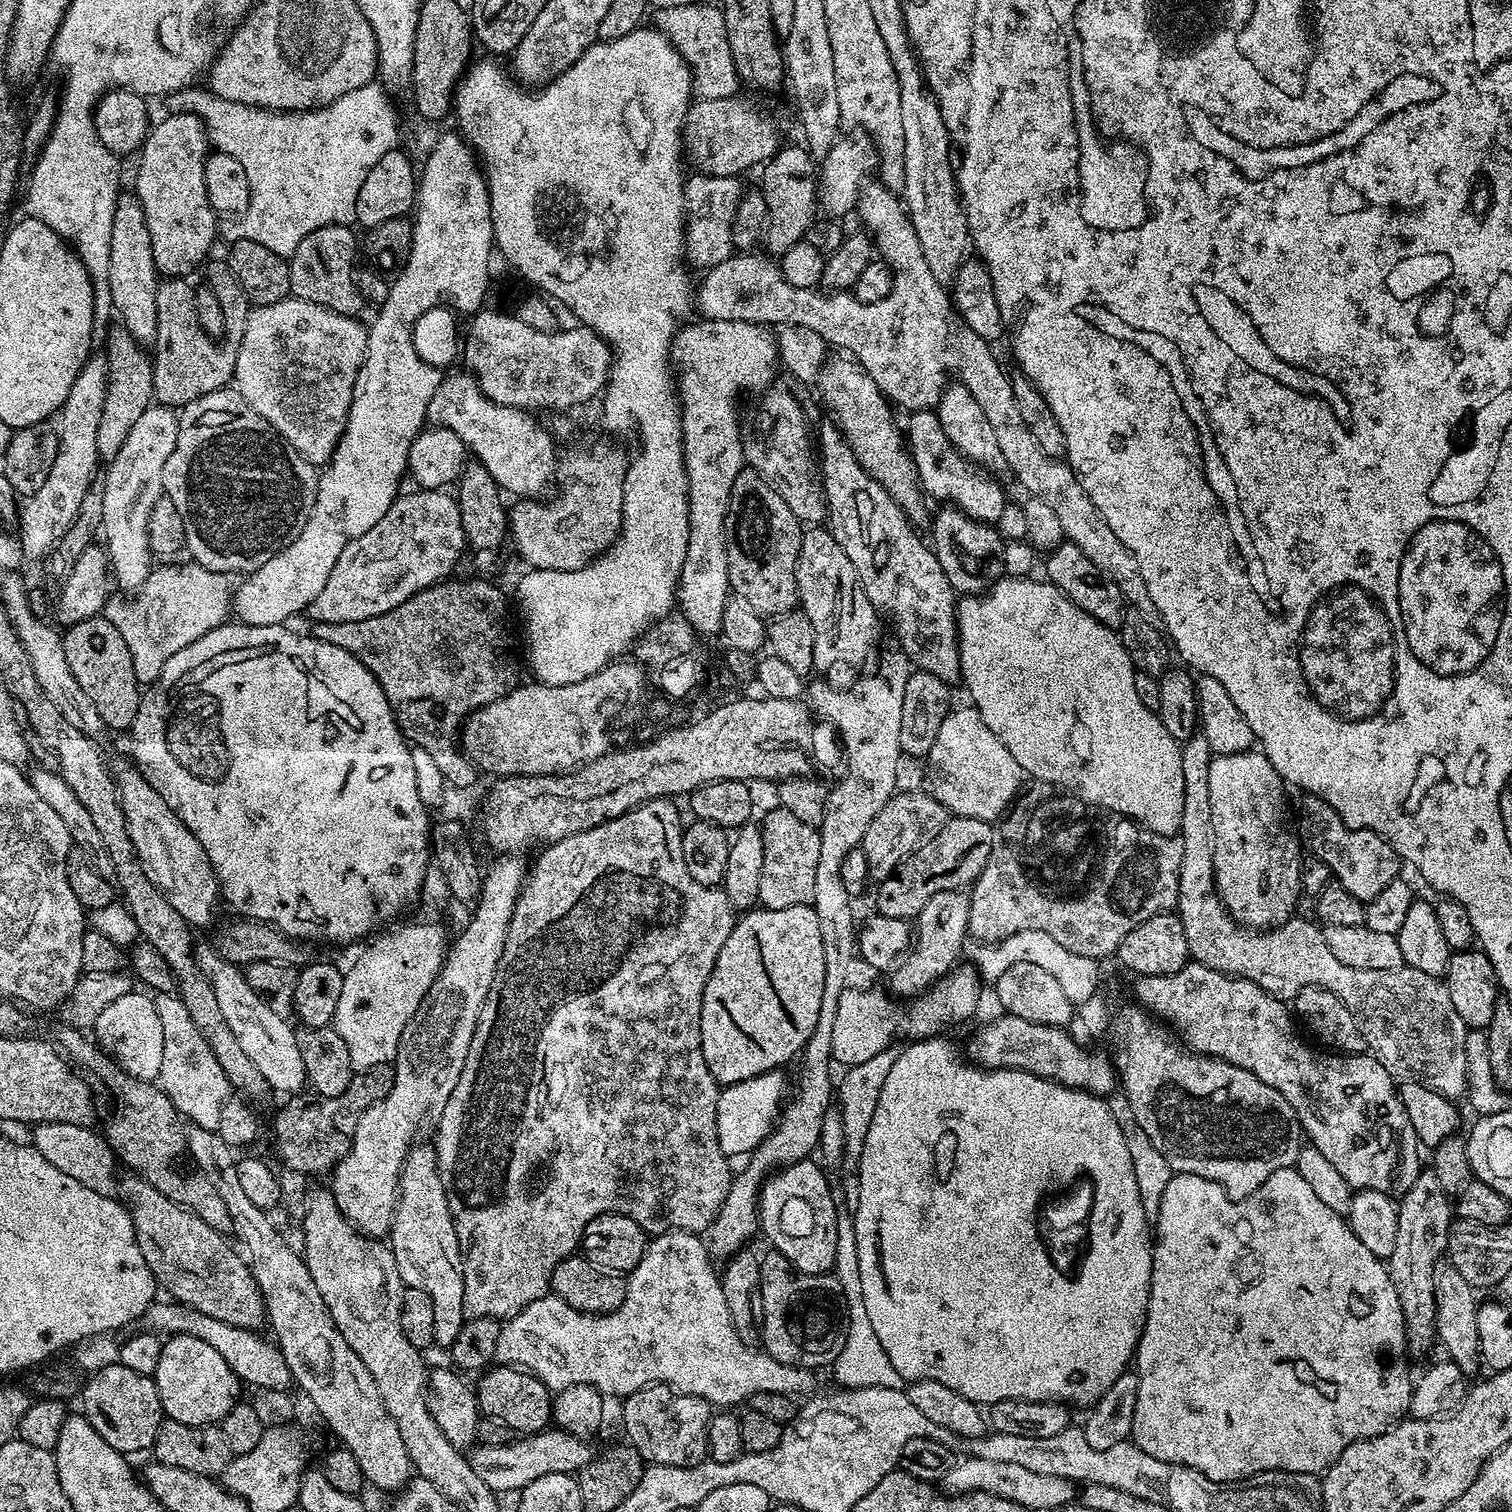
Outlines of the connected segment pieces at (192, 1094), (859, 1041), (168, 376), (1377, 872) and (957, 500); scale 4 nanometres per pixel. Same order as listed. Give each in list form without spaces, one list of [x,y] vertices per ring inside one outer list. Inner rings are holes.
[[[157,995],[155,1001],[158,1019],[162,1022],[162,1066],[158,1077],[159,1087],[164,1089],[170,1102],[174,1102],[181,1117],[189,1125],[215,1132],[218,1117],[222,1114],[222,1106],[230,1098],[226,1074],[222,1074],[214,1051],[194,1026],[179,995]]]
[[[957,965],[955,967],[954,971],[945,973],[944,976],[940,977],[939,980],[937,980],[934,984],[932,984],[926,991],[922,992],[921,994],[918,994],[914,996],[907,1004],[908,1006],[902,1008],[900,1005],[892,1002],[891,998],[893,997],[885,990],[866,990],[864,992],[861,992],[858,988],[852,988],[852,986],[845,987],[845,990],[842,992],[842,994],[839,996],[839,1002],[838,1002],[838,1011],[834,1018],[834,1027],[833,1027],[833,1033],[831,1034],[831,1054],[833,1061],[838,1065],[839,1063],[842,1064],[844,1068],[849,1068],[854,1065],[862,1064],[862,1062],[865,1062],[869,1058],[872,1058],[872,1056],[875,1056],[878,1054],[878,1052],[882,1051],[884,1048],[891,1046],[891,1044],[895,1043],[896,1039],[899,1039],[898,1036],[908,1036],[907,1039],[910,1040],[917,1040],[917,1039],[925,1039],[926,1037],[929,1037],[930,1035],[933,1035],[935,1032],[934,1030],[938,1029],[944,1022],[948,1021],[950,1018],[954,1016],[958,1016],[960,1018],[966,1018],[973,1014],[974,1010],[978,1006],[978,1002],[980,1000],[980,984],[982,985],[982,980],[979,975],[979,971],[973,966],[960,966]]]
[[[168,278],[156,293],[158,326],[154,341],[156,364],[154,360],[150,368],[152,390],[157,405],[173,410],[183,409],[185,404],[229,387],[236,370],[235,355],[227,347],[221,352],[212,352],[217,341],[200,329],[196,321],[196,296],[188,283],[184,278]]]
[[[1305,795],[1304,809],[1300,812],[1300,828],[1298,832],[1305,841],[1312,843],[1311,851],[1317,858],[1326,862],[1333,877],[1340,887],[1347,890],[1349,897],[1361,902],[1367,902],[1378,898],[1386,886],[1392,881],[1390,872],[1399,877],[1402,872],[1402,862],[1397,856],[1390,856],[1390,849],[1384,846],[1384,840],[1380,836],[1374,838],[1374,832],[1368,828],[1353,828],[1320,796]],[[1366,870],[1366,872],[1364,872]],[[1366,876],[1380,880],[1378,884],[1364,882]]]
[[[935,411],[913,412],[910,419],[912,421],[909,422],[908,428],[906,424],[906,442],[910,447],[921,489],[931,499],[933,496],[936,500],[944,500],[940,502],[947,502],[951,507],[964,512],[971,520],[978,520],[989,526],[995,525],[996,520],[1002,518],[1002,510],[1006,507],[1003,490],[994,481],[987,480],[992,478],[974,470],[969,461],[960,464],[964,457],[950,443],[948,435],[945,432],[936,432],[940,418]]]

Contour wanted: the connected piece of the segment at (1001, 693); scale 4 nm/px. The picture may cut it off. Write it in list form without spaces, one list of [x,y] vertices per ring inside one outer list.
[[[1001,578],[992,585],[990,591],[983,598],[964,598],[958,604],[958,631],[960,634],[960,669],[962,671],[962,678],[964,684],[968,686],[968,692],[972,695],[971,703],[982,714],[984,721],[996,734],[998,734],[1004,745],[1010,750],[1010,754],[1014,754],[1014,758],[1018,762],[1018,766],[1022,766],[1022,770],[1029,776],[1042,778],[1043,780],[1050,781],[1053,786],[1059,786],[1061,789],[1067,790],[1072,784],[1072,780],[1068,780],[1068,776],[1072,776],[1072,768],[1068,768],[1068,748],[1064,748],[1064,740],[1068,740],[1068,724],[1072,724],[1072,704],[1076,704],[1076,684],[1136,684],[1136,672],[1132,666],[1132,659],[1126,654],[1126,650],[1122,646],[1119,635],[1113,629],[1107,628],[1102,622],[1098,622],[1094,618],[1090,618],[1090,614],[1086,614],[1078,606],[1074,606],[1074,602],[1070,602],[1068,597],[1051,582],[1045,582],[1043,579],[1036,580],[1037,578]]]

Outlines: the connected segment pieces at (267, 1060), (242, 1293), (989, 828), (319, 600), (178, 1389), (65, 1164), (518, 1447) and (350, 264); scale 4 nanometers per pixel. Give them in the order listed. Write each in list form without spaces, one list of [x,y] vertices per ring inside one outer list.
[[[197,947],[196,960],[205,978],[213,986],[214,995],[218,998],[219,1009],[226,1018],[226,1024],[238,1038],[239,1045],[246,1050],[247,1057],[258,1066],[258,1070],[262,1070],[269,1089],[300,1088],[303,1084],[305,1087],[309,1074],[308,1069],[304,1067],[302,1050],[298,1050],[297,1029],[291,1028],[283,1020],[285,1017],[275,1012],[271,1004],[249,986],[243,971],[239,967],[236,969],[231,959],[225,958],[215,947],[212,948]]]
[[[140,1182],[140,1185],[133,1190],[130,1211],[136,1226],[136,1240],[139,1241],[144,1257],[152,1268],[152,1275],[163,1287],[164,1284],[168,1287],[167,1295],[173,1301],[188,1305],[212,1318],[222,1319],[234,1327],[253,1330],[260,1330],[263,1325],[265,1327],[264,1295],[261,1294],[260,1286],[252,1274],[249,1261],[243,1255],[240,1257],[228,1245],[229,1237],[225,1233],[206,1226],[202,1218],[198,1218],[182,1205],[167,1200],[161,1192],[154,1190],[147,1182]]]
[[[952,816],[945,819],[944,825],[936,829],[931,836],[925,839],[919,848],[914,849],[907,858],[893,868],[889,876],[883,877],[879,881],[880,889],[876,892],[876,904],[879,915],[882,916],[903,916],[911,917],[934,898],[934,894],[941,892],[943,888],[955,888],[957,886],[968,886],[979,878],[980,872],[986,867],[989,860],[993,859],[992,836],[994,840],[994,828],[987,820],[978,818],[966,818],[965,816]]]
[[[444,490],[405,491],[397,495],[391,506],[358,538],[354,538],[338,554],[338,562],[334,562],[334,570],[330,570],[330,578],[326,578],[326,586],[318,590],[306,608],[307,614],[328,626],[338,622],[350,622],[359,625],[366,618],[375,618],[378,614],[389,612],[402,602],[406,602],[416,592],[429,588],[445,578],[451,577],[460,560],[460,555],[466,552],[466,533],[464,518],[460,516],[457,497]]]
[[[169,1335],[154,1373],[167,1419],[183,1424],[216,1424],[241,1399],[242,1381],[208,1341],[192,1335]]]
[[[38,1124],[31,1129],[30,1143],[38,1149],[42,1158],[46,1158],[46,1162],[50,1162],[55,1168],[61,1168],[72,1178],[78,1178],[82,1186],[95,1192],[115,1193],[117,1153],[101,1133],[100,1137],[92,1130],[82,1124]]]
[[[556,1426],[549,1427],[547,1430],[536,1430],[531,1434],[521,1436],[524,1436],[521,1440],[512,1440],[509,1444],[484,1444],[480,1449],[477,1447],[471,1453],[472,1468],[478,1474],[478,1478],[482,1478],[482,1482],[486,1482],[486,1486],[490,1486],[492,1491],[497,1494],[505,1494],[504,1492],[512,1491],[515,1493],[517,1490],[521,1490],[527,1486],[532,1479],[550,1472],[575,1473],[594,1459],[594,1452],[588,1449],[587,1442],[580,1440],[584,1438],[568,1430],[561,1430]]]
[[[332,224],[328,228],[319,228],[317,232],[307,236],[300,243],[298,250],[290,258],[291,295],[297,300],[309,300],[323,308],[334,310],[343,316],[356,316],[364,308],[364,296],[356,285],[356,252],[358,256],[358,236],[352,233],[353,229],[347,224]]]

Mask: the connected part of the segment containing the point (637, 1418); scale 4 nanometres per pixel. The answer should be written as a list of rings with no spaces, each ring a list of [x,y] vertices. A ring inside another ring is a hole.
[[[659,1382],[635,1389],[625,1400],[628,1400],[624,1404],[624,1424],[628,1427],[628,1438],[649,1461],[693,1468],[706,1459],[708,1424],[714,1415],[713,1405],[707,1400]]]

